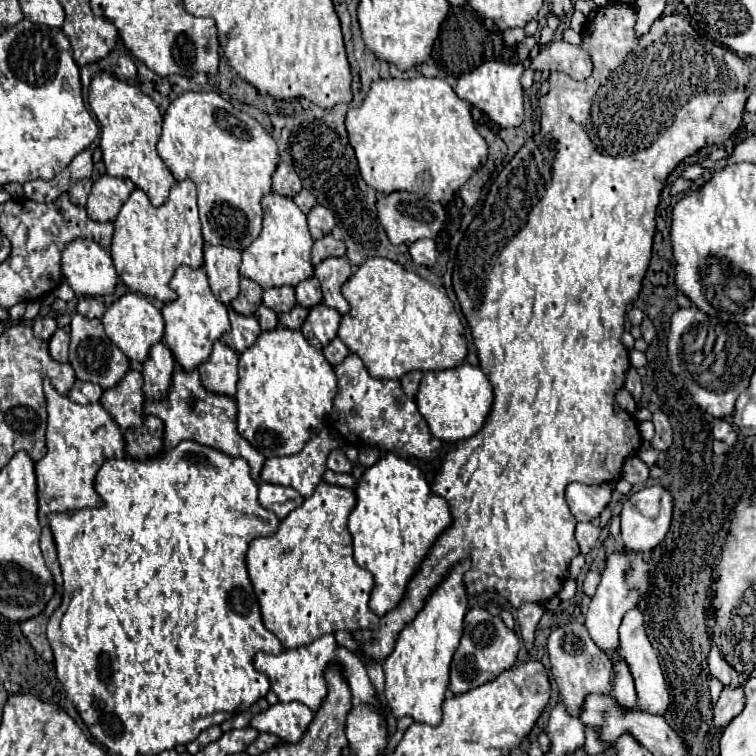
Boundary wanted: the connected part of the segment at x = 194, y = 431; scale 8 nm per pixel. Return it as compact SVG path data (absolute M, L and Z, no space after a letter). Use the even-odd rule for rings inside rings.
M176 370L168 398L160 400L160 402L146 402L144 410L146 410L146 414L154 414L164 422L164 448L166 450L170 450L170 446L178 446L178 442L182 442L182 440L192 440L192 442L216 448L224 454L244 458L252 468L252 478L256 482L260 480L260 470L262 470L262 464L266 458L238 434L236 402L228 396L220 396L220 394L212 394L212 392L204 390L204 386L200 384L200 378L198 378L198 370L192 370L192 372Z

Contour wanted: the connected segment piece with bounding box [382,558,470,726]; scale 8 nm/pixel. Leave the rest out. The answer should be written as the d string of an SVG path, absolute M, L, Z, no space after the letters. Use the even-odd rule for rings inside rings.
M468 558L450 568L450 574L446 574L446 578L432 590L416 618L400 630L392 654L382 664L386 674L384 696L396 718L412 716L416 722L430 726L436 726L442 718L440 706L450 682L450 662L454 650L458 648L464 614L468 610L468 596L462 582L462 576L468 568Z

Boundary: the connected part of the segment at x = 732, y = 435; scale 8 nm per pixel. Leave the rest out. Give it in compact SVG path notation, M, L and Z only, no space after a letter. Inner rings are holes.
M718 420L714 424L714 428L712 428L712 434L714 434L716 440L722 440L722 442L726 442L730 446L738 440L738 434L736 434L734 426L730 422L726 422L726 420Z

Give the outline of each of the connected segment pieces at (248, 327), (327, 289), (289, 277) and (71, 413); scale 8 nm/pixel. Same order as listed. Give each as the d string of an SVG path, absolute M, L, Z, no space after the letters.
M228 308L228 312L230 312L232 330L228 334L224 334L220 340L226 346L230 346L234 352L242 354L242 350L248 350L258 340L258 334L262 330L260 330L258 320L254 316L240 316L232 308Z
M326 258L316 266L316 278L320 280L320 286L322 286L324 304L338 310L340 314L346 314L350 310L346 298L340 292L342 284L350 276L352 272L346 258Z
M270 192L262 198L264 208L264 228L260 236L242 252L240 274L244 278L254 280L264 290L280 288L280 286L298 286L298 282L314 276L314 266L310 262L312 236L308 232L304 212L294 204L292 198Z
M44 382L44 394L48 400L48 452L34 466L38 480L38 516L40 520L46 520L52 512L98 508L102 506L102 498L94 490L94 476L108 458L126 456L124 434L100 404L80 406L58 394L50 382Z

